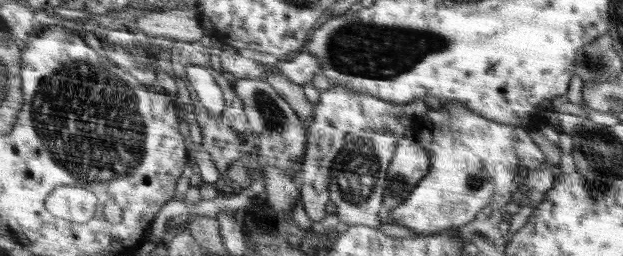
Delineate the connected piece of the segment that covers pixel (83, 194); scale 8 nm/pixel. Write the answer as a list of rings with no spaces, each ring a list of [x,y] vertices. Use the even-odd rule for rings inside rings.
[[[63,184],[46,200],[46,208],[53,216],[66,223],[85,224],[89,222],[98,206],[98,199],[88,187]]]

